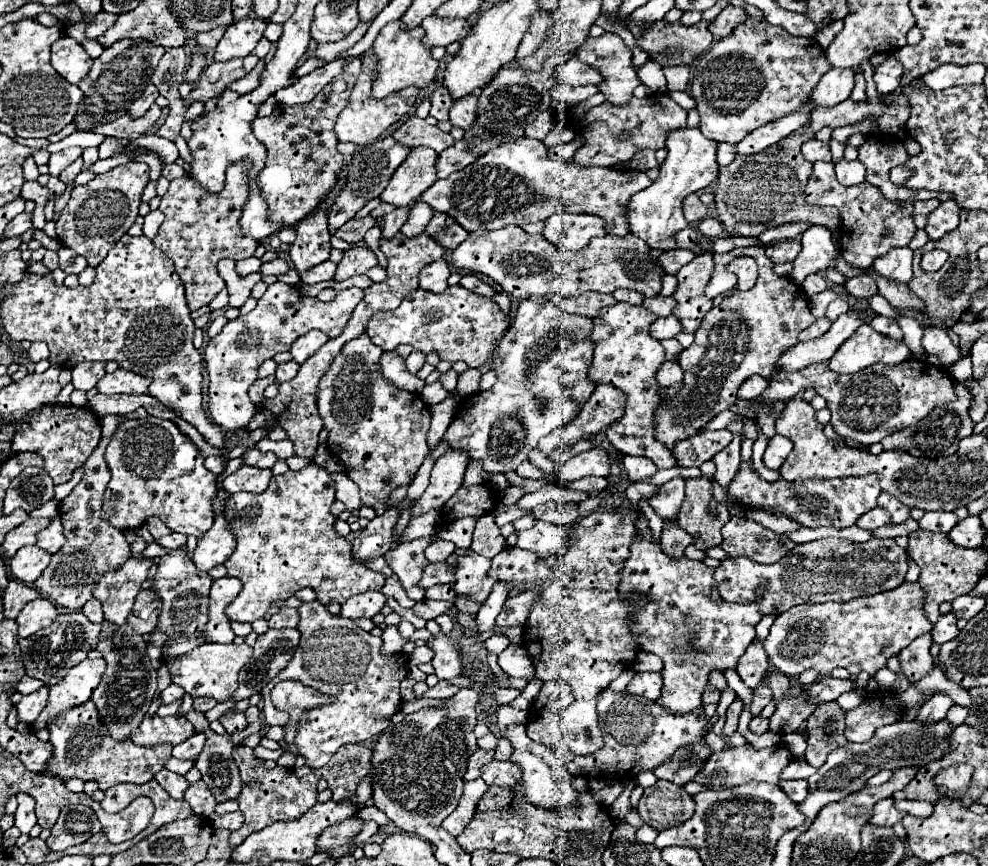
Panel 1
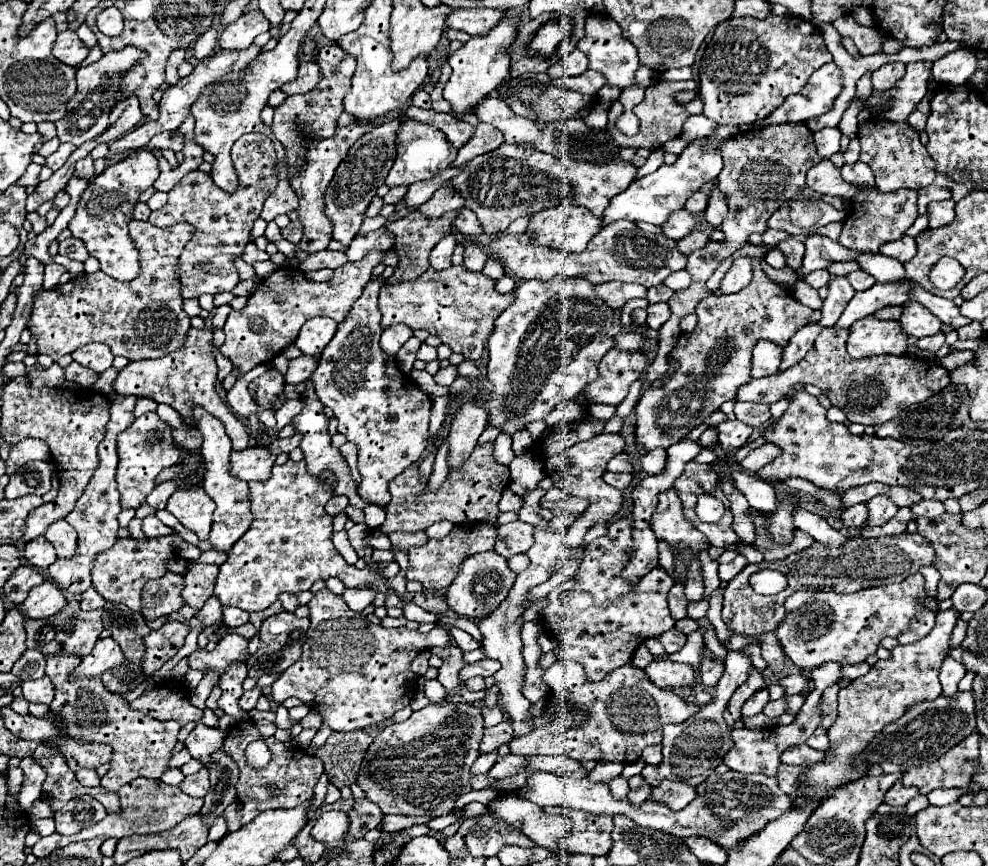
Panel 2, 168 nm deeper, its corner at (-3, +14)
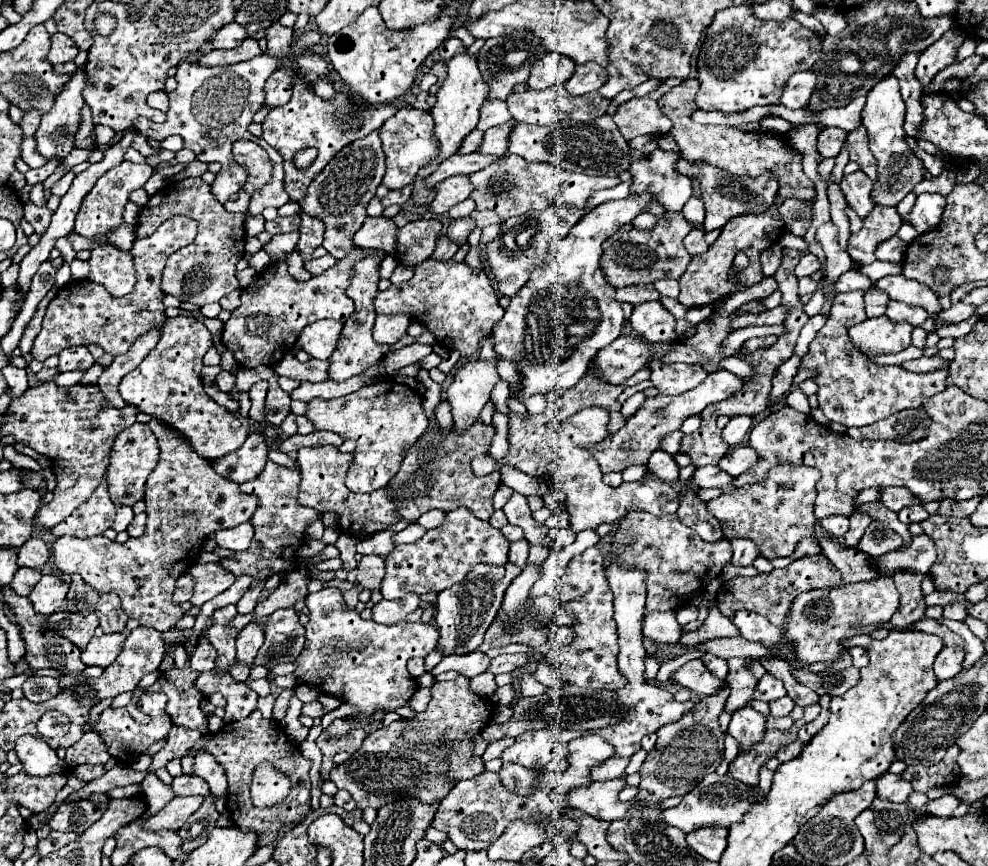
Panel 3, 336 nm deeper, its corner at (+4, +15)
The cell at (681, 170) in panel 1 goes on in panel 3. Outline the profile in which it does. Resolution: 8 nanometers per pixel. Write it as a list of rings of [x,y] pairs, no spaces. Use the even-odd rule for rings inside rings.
[[[650,192],[644,194],[634,194],[628,196],[624,200],[610,200],[604,202],[600,206],[596,206],[594,210],[590,210],[574,228],[572,232],[560,240],[554,242],[550,246],[550,256],[546,266],[540,270],[536,270],[530,280],[526,282],[526,286],[510,300],[502,320],[498,320],[494,324],[492,330],[492,348],[496,350],[496,354],[504,360],[510,360],[518,366],[518,374],[522,378],[520,382],[520,390],[514,396],[516,400],[526,400],[534,394],[548,394],[550,390],[558,388],[572,388],[586,372],[590,366],[590,360],[596,356],[596,352],[608,344],[612,344],[620,334],[622,334],[622,324],[624,324],[624,316],[622,316],[622,306],[614,300],[614,286],[606,284],[598,258],[602,254],[602,244],[606,238],[610,238],[614,232],[618,232],[620,226],[630,224],[640,212],[644,212],[652,202],[656,202],[658,198]]]

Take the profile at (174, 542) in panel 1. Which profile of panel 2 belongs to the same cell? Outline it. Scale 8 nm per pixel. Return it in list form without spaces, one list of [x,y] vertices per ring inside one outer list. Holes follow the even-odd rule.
[[[147,515],[143,519],[143,533],[145,533],[145,537],[161,537],[161,535],[173,533],[173,529],[163,525],[155,515]]]

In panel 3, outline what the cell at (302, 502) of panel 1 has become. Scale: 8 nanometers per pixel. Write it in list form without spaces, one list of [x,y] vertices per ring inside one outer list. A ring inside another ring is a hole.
[[[272,460],[266,462],[264,472],[260,472],[254,480],[240,484],[240,490],[258,496],[258,508],[250,520],[254,526],[254,538],[248,550],[236,552],[232,558],[222,558],[220,564],[234,576],[248,574],[252,578],[252,586],[248,590],[252,590],[258,582],[262,582],[262,578],[282,576],[296,568],[296,550],[306,540],[306,528],[316,522],[320,514],[298,502],[298,470],[274,464]]]

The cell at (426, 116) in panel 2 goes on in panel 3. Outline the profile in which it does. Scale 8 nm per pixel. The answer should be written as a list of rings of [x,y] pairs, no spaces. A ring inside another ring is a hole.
[[[472,130],[464,140],[462,140],[462,146],[460,146],[460,154],[470,154],[470,152],[476,152],[476,148],[478,148],[478,144],[480,144],[480,140],[482,140],[482,132],[480,130]]]

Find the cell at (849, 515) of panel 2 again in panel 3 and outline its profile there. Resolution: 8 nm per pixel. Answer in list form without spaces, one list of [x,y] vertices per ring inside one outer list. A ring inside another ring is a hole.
[[[840,514],[826,516],[826,518],[822,518],[820,522],[822,522],[824,530],[826,530],[830,536],[834,536],[834,538],[842,538],[842,536],[848,532],[848,524],[850,524],[848,516],[840,516]]]

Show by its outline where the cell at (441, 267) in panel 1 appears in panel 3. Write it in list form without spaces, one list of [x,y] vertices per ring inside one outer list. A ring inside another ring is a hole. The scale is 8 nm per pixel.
[[[440,236],[436,242],[436,250],[434,250],[432,258],[434,260],[450,260],[456,250],[458,250],[458,246],[454,242],[450,242],[446,236]]]

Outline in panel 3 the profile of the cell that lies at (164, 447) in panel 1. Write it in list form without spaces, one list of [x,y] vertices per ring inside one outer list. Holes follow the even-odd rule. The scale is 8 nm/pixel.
[[[136,422],[132,426],[128,426],[126,430],[122,430],[114,440],[114,448],[110,452],[110,464],[108,464],[108,472],[106,472],[108,492],[110,492],[112,502],[134,506],[138,500],[142,500],[146,478],[158,464],[158,458],[160,458],[158,442],[156,442],[156,436],[152,434],[152,430],[148,428],[148,424]]]

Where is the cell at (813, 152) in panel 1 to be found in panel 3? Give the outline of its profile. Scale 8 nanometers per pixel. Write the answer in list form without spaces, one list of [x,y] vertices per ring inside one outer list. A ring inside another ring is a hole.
[[[824,128],[820,134],[818,134],[818,152],[824,156],[824,158],[834,158],[838,156],[844,140],[846,140],[846,134],[844,130],[840,128]]]

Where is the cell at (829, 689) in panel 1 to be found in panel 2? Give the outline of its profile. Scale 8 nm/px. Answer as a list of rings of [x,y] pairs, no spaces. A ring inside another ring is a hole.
[[[789,675],[789,677],[783,677],[779,683],[785,689],[785,695],[795,695],[795,693],[809,691],[809,681],[803,675]]]

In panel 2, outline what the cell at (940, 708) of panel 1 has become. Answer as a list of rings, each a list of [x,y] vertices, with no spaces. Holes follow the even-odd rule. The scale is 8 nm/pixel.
[[[947,657],[939,669],[939,679],[941,679],[941,685],[943,685],[943,695],[945,697],[951,697],[953,693],[957,693],[957,685],[959,681],[963,679],[965,675],[965,665],[961,665],[959,661]]]

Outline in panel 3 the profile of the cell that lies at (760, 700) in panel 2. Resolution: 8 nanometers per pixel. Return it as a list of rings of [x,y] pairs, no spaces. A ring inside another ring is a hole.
[[[746,704],[732,714],[728,734],[732,734],[744,750],[748,750],[754,742],[758,742],[764,736],[764,722],[766,718],[750,704]]]

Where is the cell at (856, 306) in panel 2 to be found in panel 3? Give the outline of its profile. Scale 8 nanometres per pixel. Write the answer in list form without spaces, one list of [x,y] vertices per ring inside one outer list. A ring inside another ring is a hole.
[[[902,274],[880,278],[874,284],[874,290],[886,292],[892,300],[900,300],[900,302],[906,302],[906,304],[922,306],[922,308],[928,310],[930,316],[942,310],[938,298],[934,296],[934,292],[930,288],[926,288],[924,284],[918,284],[916,280],[906,280]]]

